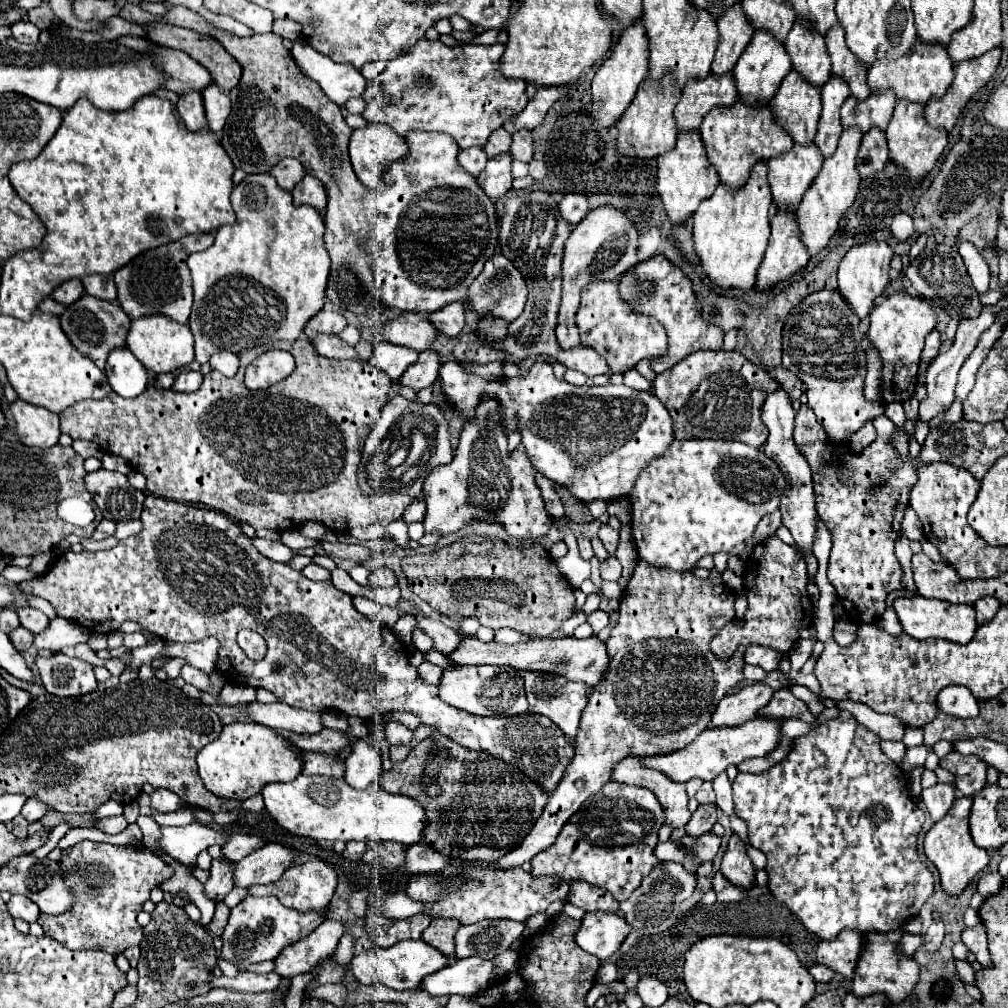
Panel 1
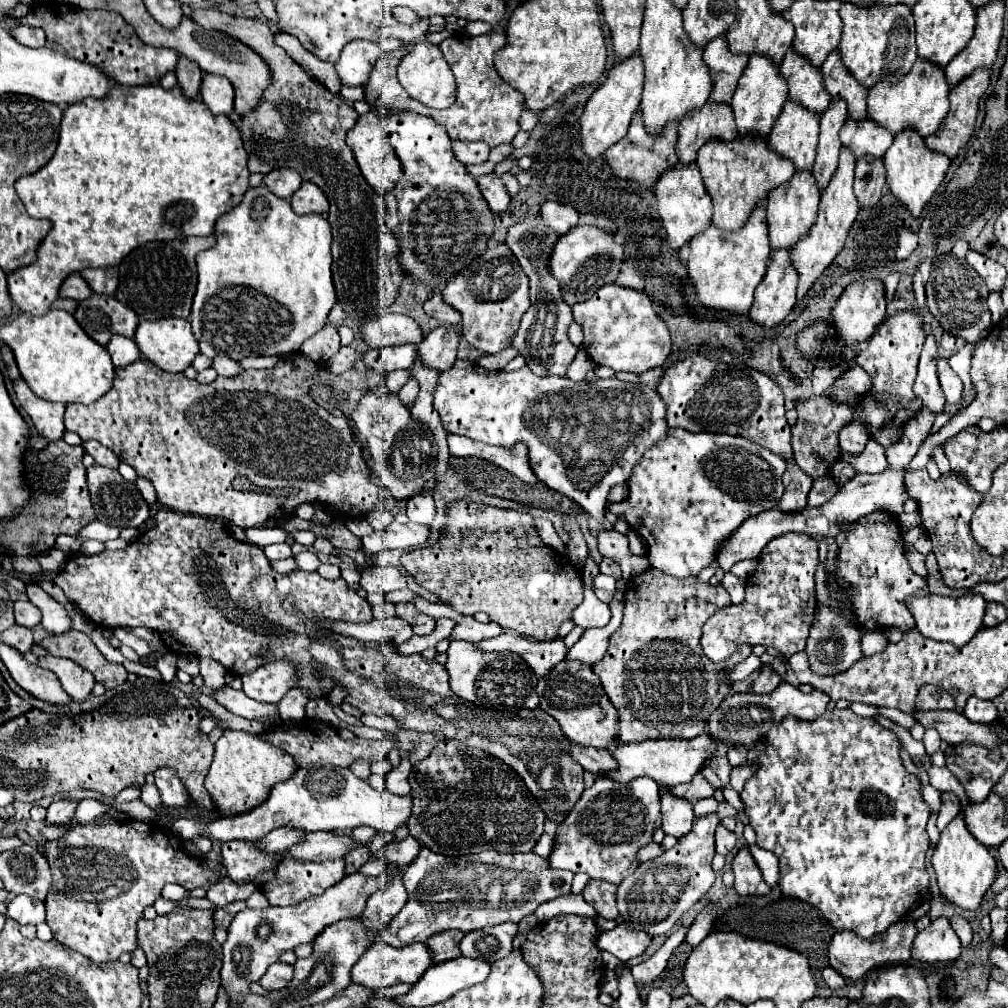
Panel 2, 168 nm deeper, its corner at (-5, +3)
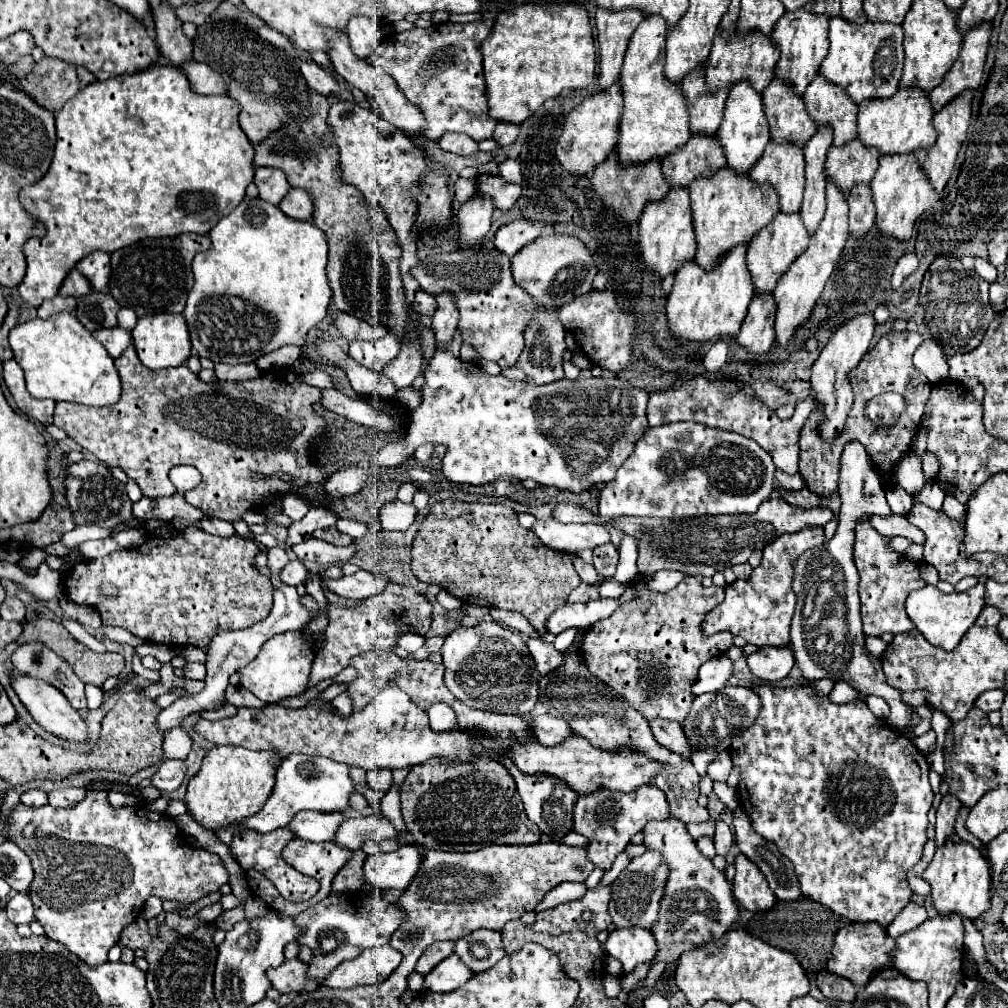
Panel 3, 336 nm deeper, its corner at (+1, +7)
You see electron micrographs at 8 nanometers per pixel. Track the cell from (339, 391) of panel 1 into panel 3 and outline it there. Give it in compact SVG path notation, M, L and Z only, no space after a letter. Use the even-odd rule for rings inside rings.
M131 345L121 357L115 359L115 367L119 371L119 377L121 377L121 399L113 405L107 405L107 407L89 407L89 405L81 405L81 403L67 403L67 401L59 401L55 405L55 415L53 415L53 425L61 427L73 441L77 441L83 449L87 449L89 453L93 453L99 461L107 463L107 465L117 465L121 467L127 477L135 479L137 485L141 487L143 495L151 497L151 499L157 499L157 497L171 497L177 493L177 489L173 487L173 483L169 481L169 469L175 467L175 465L193 465L197 467L197 471L201 473L201 483L191 489L191 491L185 491L183 497L189 505L201 509L205 513L205 517L211 517L211 519L223 519L223 521L239 521L243 519L245 511L249 509L263 509L265 503L267 503L267 497L275 495L275 497L281 497L281 495L287 495L307 483L323 483L327 473L325 473L325 467L317 465L313 459L311 459L311 445L325 433L325 419L313 409L313 403L321 403L323 401L323 391L313 387L313 385L307 385L301 375L297 375L295 371L291 371L289 367L283 367L283 369L271 369L271 371L265 371L261 373L257 379L247 379L247 381L215 381L215 383L205 383L201 381L195 373L191 373L185 365L181 367L175 367L175 369L161 369L161 371L153 371L153 369L147 369L141 365L141 361L137 359L137 353L135 353L135 347ZM283 473L283 475L289 475L293 477L291 483L279 479L277 475Z

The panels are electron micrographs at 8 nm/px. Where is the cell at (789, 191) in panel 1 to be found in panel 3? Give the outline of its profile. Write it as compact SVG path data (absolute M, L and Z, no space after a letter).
M777 211L773 221L753 237L747 249L747 267L753 277L755 293L773 293L777 279L787 271L789 263L793 263L793 259L807 249L807 243L809 243L809 231L805 229L799 211L797 213Z

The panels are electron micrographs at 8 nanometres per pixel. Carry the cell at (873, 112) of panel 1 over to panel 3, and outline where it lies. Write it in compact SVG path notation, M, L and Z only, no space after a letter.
M861 139L847 141L843 147L831 145L827 153L825 173L841 191L849 191L857 183L869 183L877 171L881 153L877 147L867 147Z

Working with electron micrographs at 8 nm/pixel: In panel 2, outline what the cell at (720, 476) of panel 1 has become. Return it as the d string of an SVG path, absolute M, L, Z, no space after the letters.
M669 429L667 439L663 439L663 443L655 443L655 447L651 447L635 465L635 471L629 477L629 495L619 503L610 504L609 510L625 519L633 531L647 539L651 567L673 577L693 577L703 567L715 563L717 545L747 517L777 505L783 495L781 475L785 467L787 465L781 457L743 437Z

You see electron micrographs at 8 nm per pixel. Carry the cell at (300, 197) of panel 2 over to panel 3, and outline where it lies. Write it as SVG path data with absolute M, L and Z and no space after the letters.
M291 187L289 193L283 197L283 201L279 203L279 209L293 219L309 221L313 215L313 199L311 199L309 191L303 191L299 187Z

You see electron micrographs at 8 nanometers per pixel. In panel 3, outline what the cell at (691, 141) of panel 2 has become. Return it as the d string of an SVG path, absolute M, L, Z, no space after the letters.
M695 133L677 151L661 161L663 173L671 185L689 185L697 175L709 175L727 163L717 133Z

